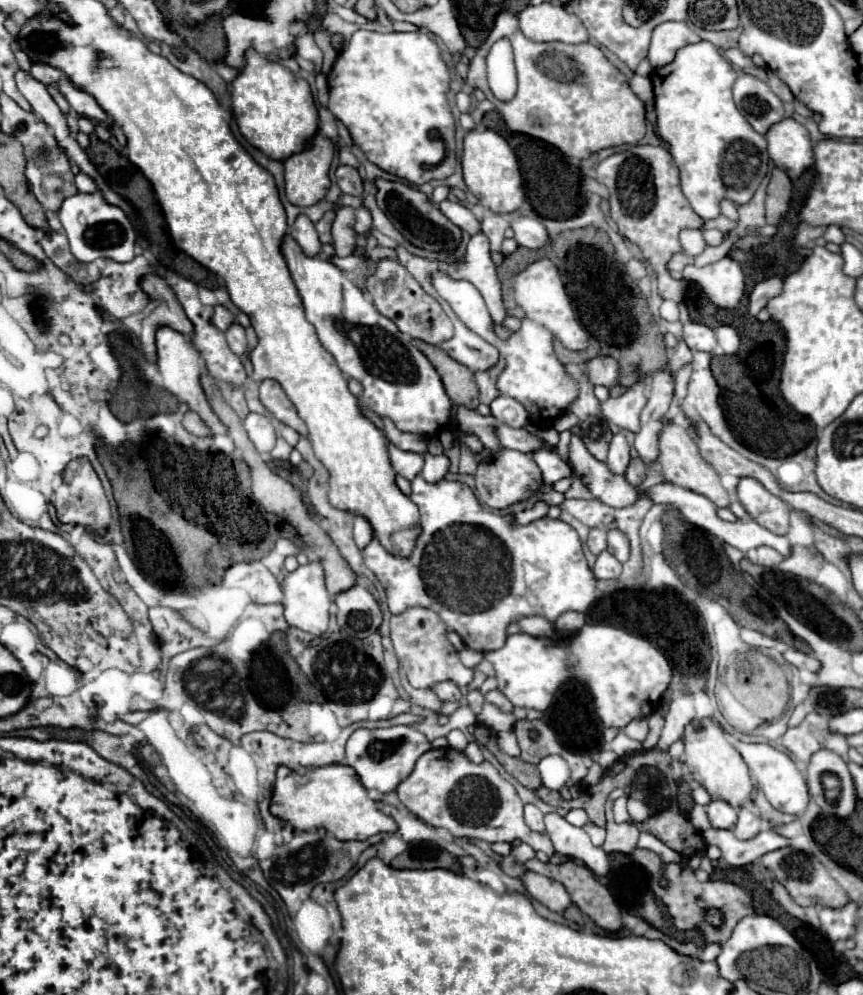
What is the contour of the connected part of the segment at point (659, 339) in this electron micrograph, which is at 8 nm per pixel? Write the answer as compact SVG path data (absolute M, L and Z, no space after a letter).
M586 227L586 229L566 231L566 233L560 233L554 243L546 245L546 249L540 249L540 251L528 251L518 247L498 267L498 277L504 287L508 309L516 311L516 305L512 301L512 283L514 283L512 277L520 273L526 265L540 259L542 253L550 257L552 255L558 257L562 251L564 285L572 287L572 299L576 299L578 317L582 325L588 329L588 333L592 335L592 339L598 343L598 347L588 347L588 359L598 355L614 357L620 363L620 383L624 387L632 387L636 383L636 375L646 377L668 365L668 349L664 345L664 335L660 335L654 317L648 313L646 301L634 295L634 287L630 285L624 269L616 261L610 245L612 243L608 235L600 229Z

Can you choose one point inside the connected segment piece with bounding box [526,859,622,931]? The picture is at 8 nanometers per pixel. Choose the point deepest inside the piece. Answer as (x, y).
(588, 894)

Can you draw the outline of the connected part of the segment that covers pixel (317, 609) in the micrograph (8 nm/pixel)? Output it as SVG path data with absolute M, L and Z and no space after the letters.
M310 561L306 565L298 565L298 569L286 573L282 579L282 605L284 605L284 617L290 627L308 631L312 635L322 635L328 629L328 609L330 609L330 595L324 585L324 569L318 561Z

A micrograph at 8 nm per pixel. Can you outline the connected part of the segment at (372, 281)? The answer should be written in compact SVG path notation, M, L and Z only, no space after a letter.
M390 259L380 261L376 273L366 281L364 291L368 293L368 297L372 297L374 307L384 317L392 319L402 333L432 345L438 345L452 337L452 323L442 311L440 303L434 297L426 295L424 289L418 285L418 281L414 281L414 277L410 277L410 273L406 273L406 269L398 265L398 261L390 261Z

